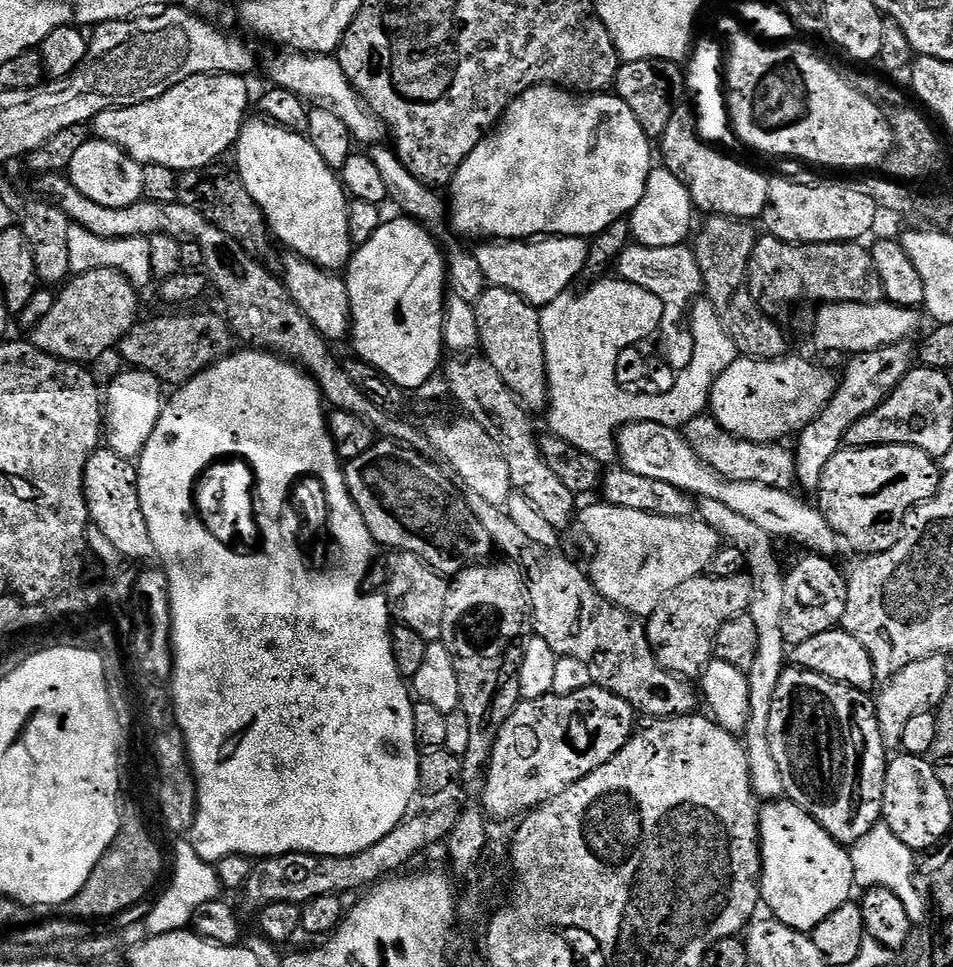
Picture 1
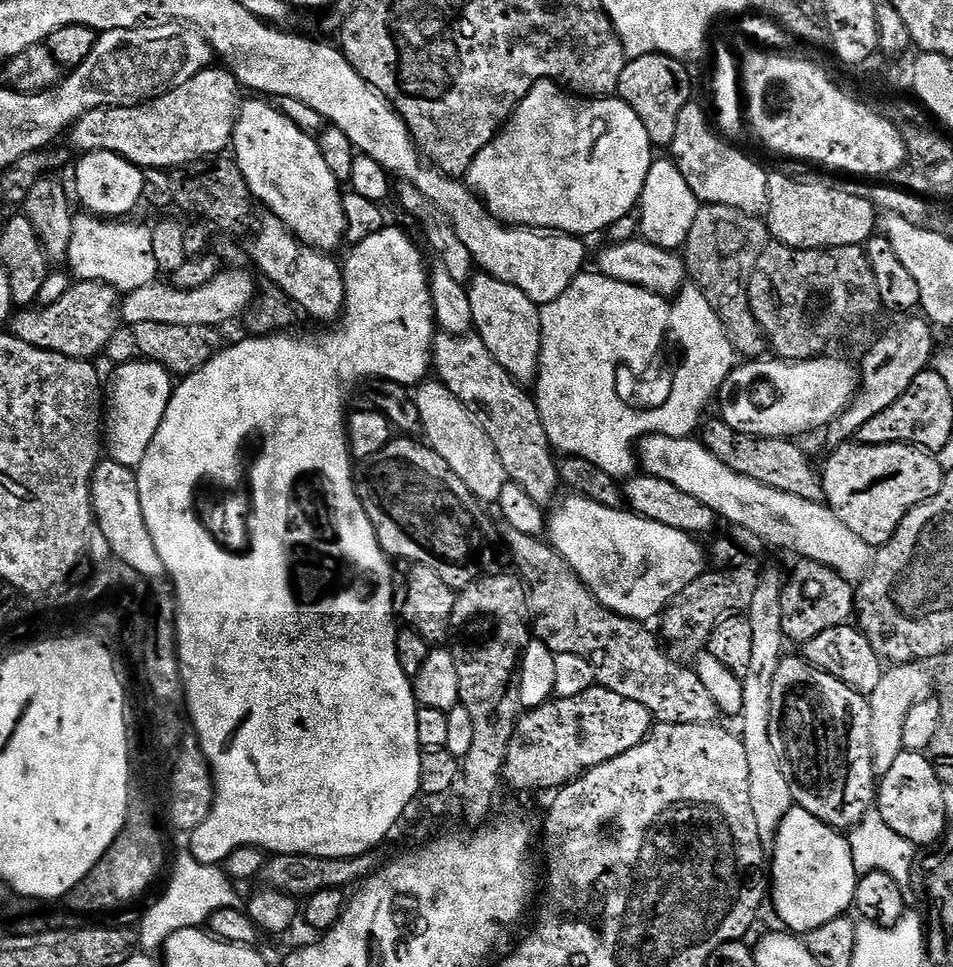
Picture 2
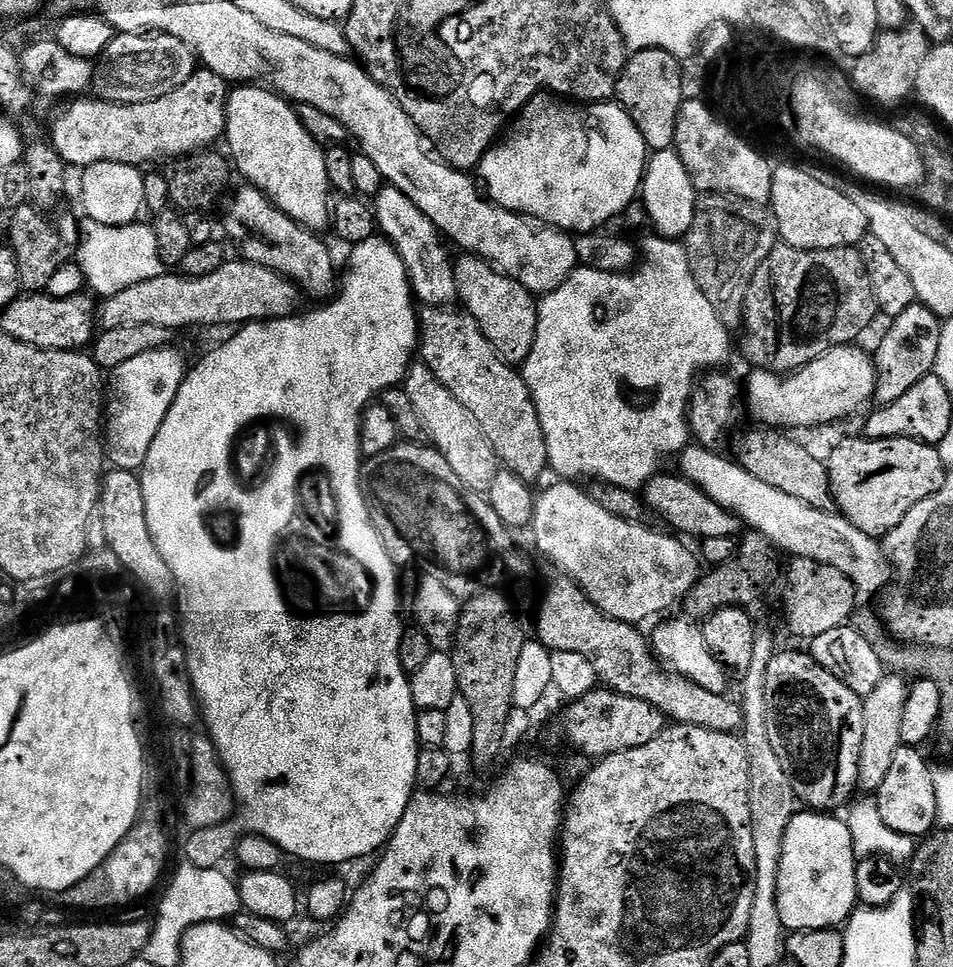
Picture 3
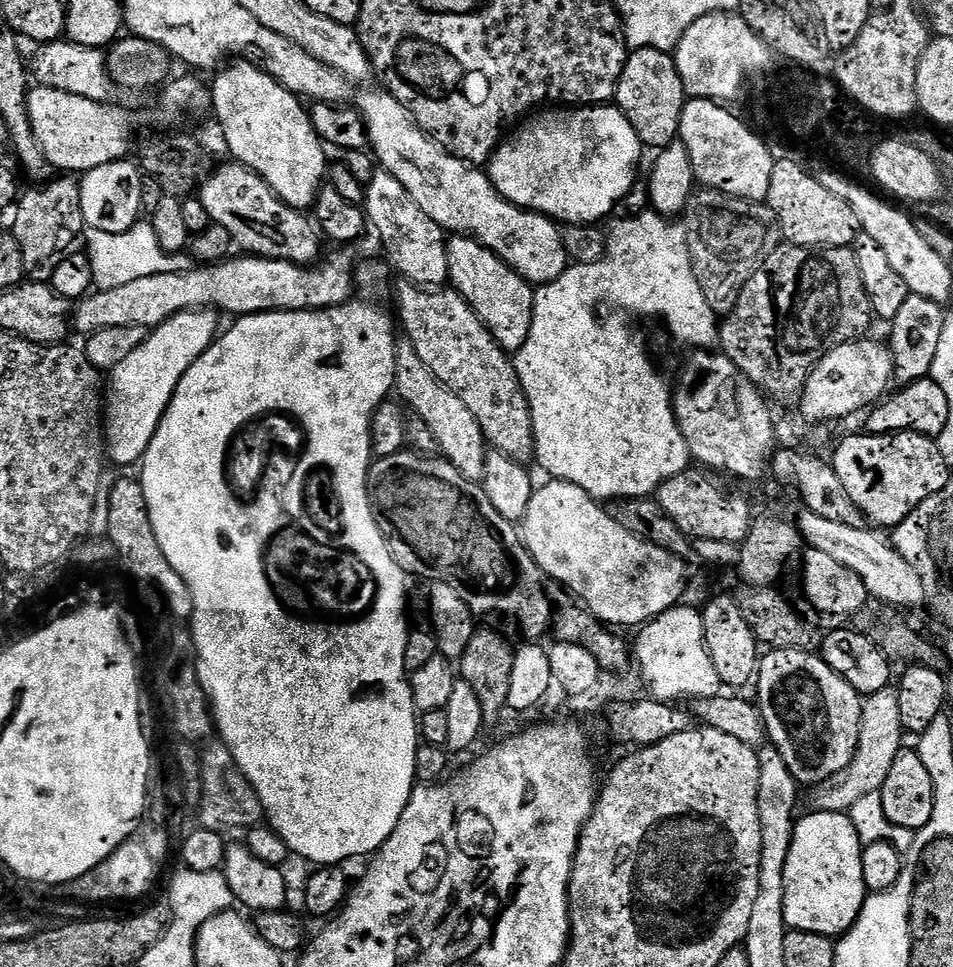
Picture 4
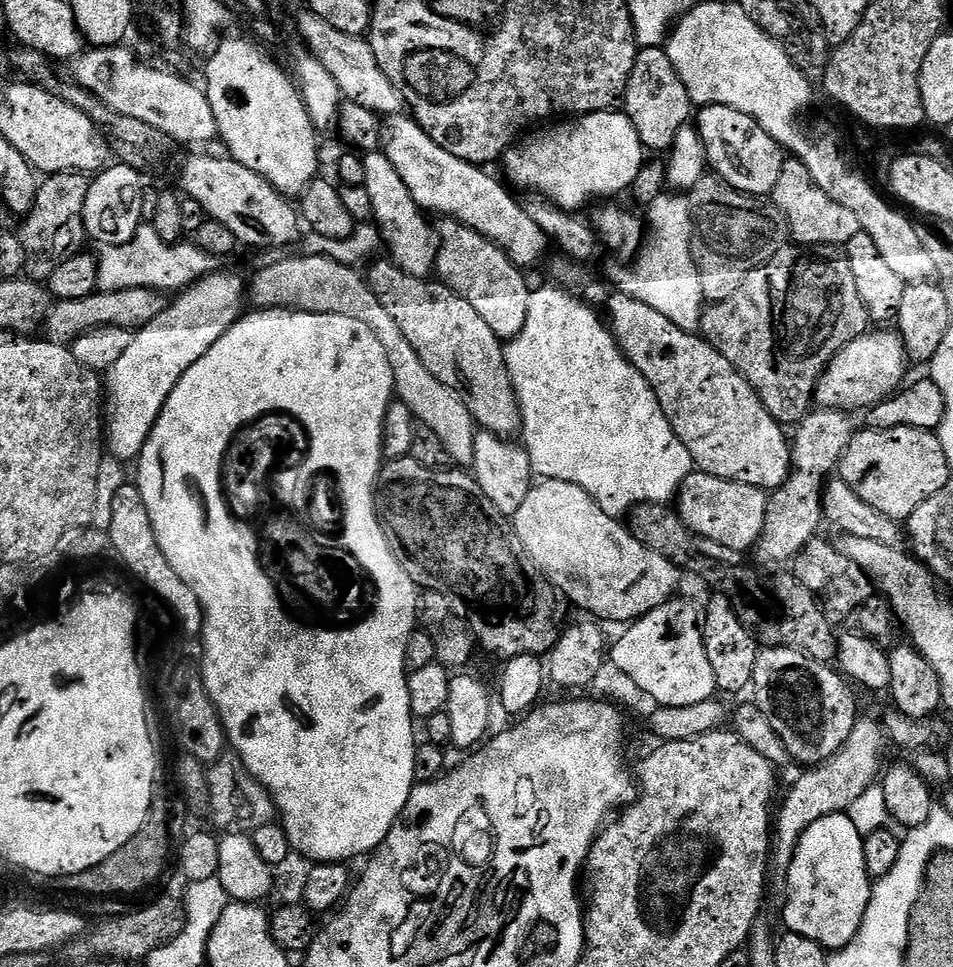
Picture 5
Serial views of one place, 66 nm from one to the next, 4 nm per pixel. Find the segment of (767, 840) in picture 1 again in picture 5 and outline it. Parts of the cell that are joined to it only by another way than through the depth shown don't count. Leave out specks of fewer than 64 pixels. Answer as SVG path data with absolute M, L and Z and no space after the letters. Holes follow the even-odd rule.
M842 812L822 818L801 834L790 862L783 927L818 942L826 950L846 948L862 926L872 885L866 870L864 837L854 822Z

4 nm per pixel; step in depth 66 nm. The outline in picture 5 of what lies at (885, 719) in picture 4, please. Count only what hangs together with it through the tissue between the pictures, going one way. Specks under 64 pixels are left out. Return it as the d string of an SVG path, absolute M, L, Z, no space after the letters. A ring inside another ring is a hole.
M861 719L852 731L852 739L832 757L831 761L819 766L809 767L796 780L796 785L788 792L784 805L779 805L774 820L773 843L770 850L770 888L783 893L788 886L790 862L796 853L800 836L814 822L847 810L861 794L877 783L881 775L880 759L884 756L886 733L881 721Z

